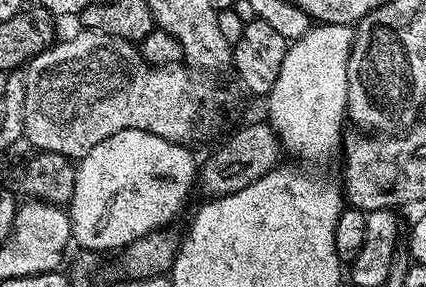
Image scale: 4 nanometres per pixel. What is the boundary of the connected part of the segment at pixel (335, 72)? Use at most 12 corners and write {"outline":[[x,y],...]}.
{"outline":[[351,24],[289,43],[267,123],[300,160],[341,155]]}

